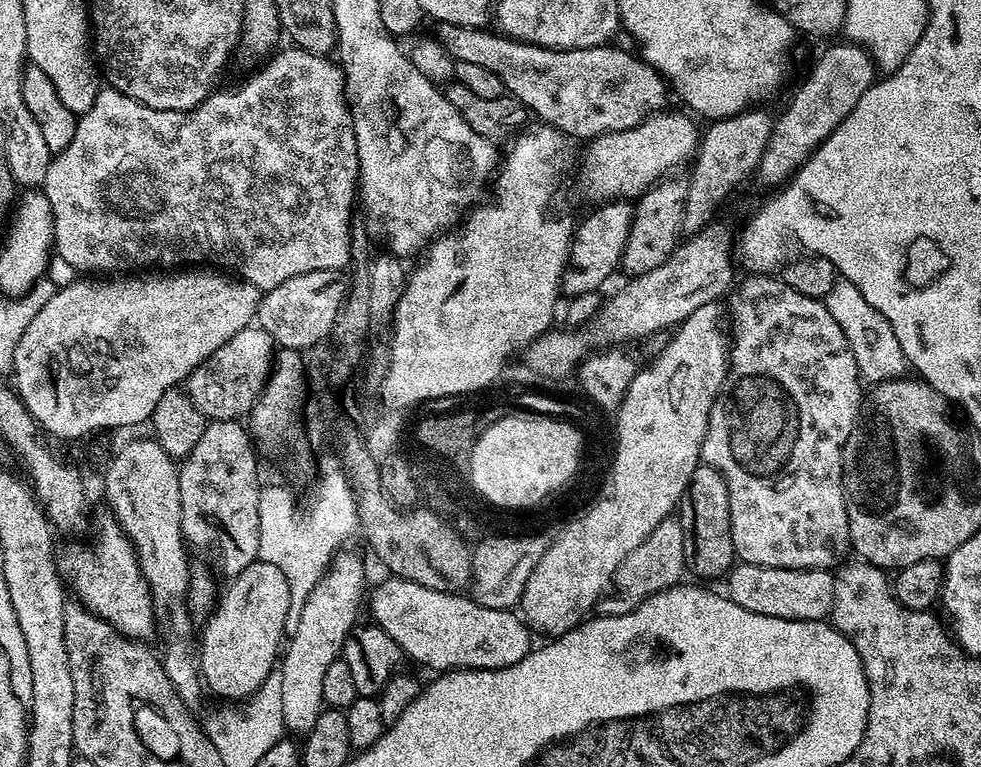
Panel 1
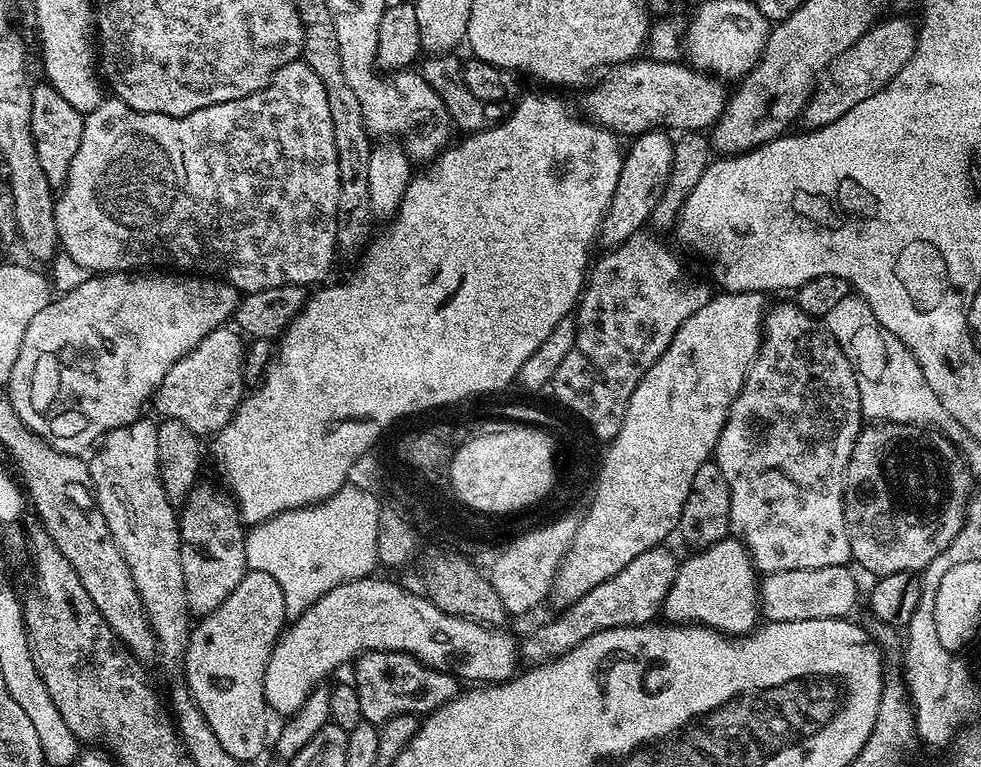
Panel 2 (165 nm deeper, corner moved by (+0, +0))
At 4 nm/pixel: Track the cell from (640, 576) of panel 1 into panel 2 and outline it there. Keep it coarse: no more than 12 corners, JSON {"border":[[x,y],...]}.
{"border":[[678,559],[626,562],[519,645],[546,664],[611,628],[661,615]]}

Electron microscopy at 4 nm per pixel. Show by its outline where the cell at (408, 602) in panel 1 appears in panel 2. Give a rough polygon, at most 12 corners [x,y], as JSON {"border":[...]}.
{"border":[[347,580],[283,630],[265,698],[287,718],[363,652],[461,681],[517,675],[518,640]]}

